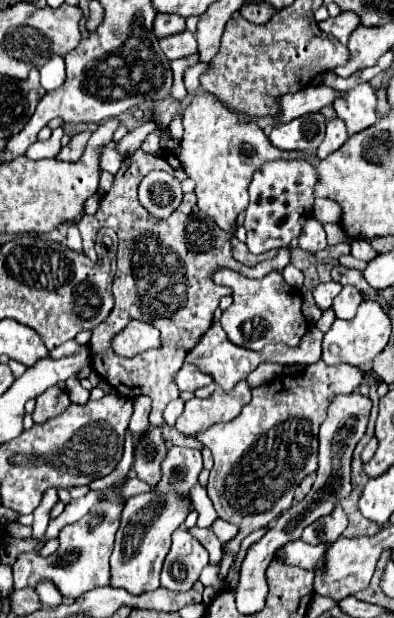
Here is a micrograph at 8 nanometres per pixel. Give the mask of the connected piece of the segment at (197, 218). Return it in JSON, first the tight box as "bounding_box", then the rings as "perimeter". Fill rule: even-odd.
{"bounding_box":[79,149,289,425],"perimeter":[[[137,149],[129,159],[123,161],[121,169],[117,171],[115,175],[115,183],[111,187],[111,191],[103,197],[101,201],[101,207],[95,215],[85,215],[81,221],[79,221],[79,231],[83,235],[83,251],[85,255],[93,261],[95,259],[95,239],[97,239],[97,233],[101,227],[111,227],[115,229],[115,233],[119,235],[119,259],[117,259],[117,273],[115,273],[115,281],[113,281],[113,297],[115,297],[115,307],[113,311],[109,313],[109,317],[97,325],[93,329],[93,337],[89,341],[89,345],[93,347],[95,351],[95,365],[93,367],[99,367],[95,369],[109,385],[113,385],[117,389],[117,385],[127,385],[131,389],[135,389],[135,393],[131,393],[131,397],[137,397],[137,395],[149,395],[153,399],[153,409],[151,409],[151,417],[149,417],[149,423],[151,425],[163,425],[163,409],[167,407],[169,401],[177,399],[179,397],[179,389],[177,385],[173,385],[173,377],[177,375],[177,369],[181,369],[183,365],[183,357],[185,357],[185,351],[189,351],[197,339],[209,329],[211,321],[213,321],[213,311],[217,309],[219,305],[219,299],[223,295],[231,295],[231,289],[229,287],[219,287],[213,283],[211,275],[213,271],[221,269],[221,267],[229,267],[229,269],[235,269],[239,271],[241,275],[245,277],[251,277],[251,279],[261,279],[265,277],[269,271],[273,269],[283,269],[287,263],[289,263],[289,249],[283,247],[279,249],[279,255],[273,259],[273,261],[261,261],[253,267],[249,265],[243,265],[239,261],[233,259],[233,253],[231,253],[231,243],[229,243],[229,237],[215,225],[215,221],[211,217],[205,217],[205,213],[199,211],[197,207],[197,197],[194,192],[185,193],[183,200],[175,213],[169,217],[169,219],[155,219],[151,217],[143,207],[141,203],[137,201],[137,185],[141,183],[141,177],[145,177],[145,173],[149,173],[151,169],[159,169],[159,165],[153,165],[153,159],[157,163],[157,159],[171,159],[171,155],[147,155],[143,153],[141,149]],[[147,239],[147,241],[155,241],[151,247],[139,247],[141,241]],[[135,267],[143,267],[153,273],[135,273]],[[131,319],[141,319],[141,321],[149,321],[153,325],[157,325],[157,329],[161,331],[161,339],[163,339],[163,345],[159,349],[151,349],[147,353],[141,353],[133,359],[121,359],[117,357],[113,351],[111,351],[111,339],[113,339],[113,333],[119,333]]]}

